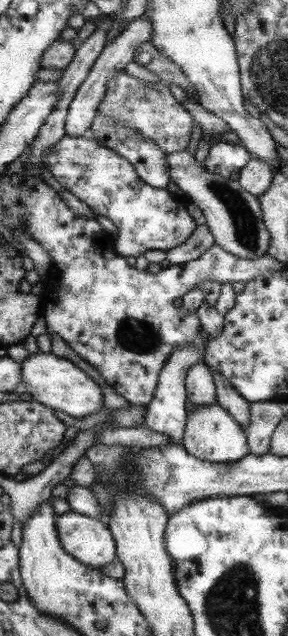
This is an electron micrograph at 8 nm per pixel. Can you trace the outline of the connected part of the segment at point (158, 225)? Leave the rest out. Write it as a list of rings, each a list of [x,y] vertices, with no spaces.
[[[67,135],[49,149],[44,161],[58,182],[74,191],[74,195],[88,203],[99,215],[115,223],[119,231],[116,251],[121,256],[137,258],[150,250],[174,249],[185,242],[197,226],[188,214],[186,199],[174,196],[166,188],[148,185],[138,177],[132,163],[90,135]]]

